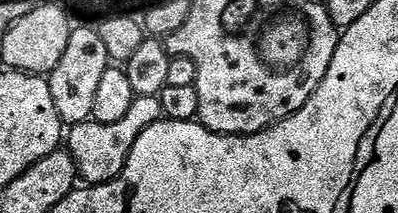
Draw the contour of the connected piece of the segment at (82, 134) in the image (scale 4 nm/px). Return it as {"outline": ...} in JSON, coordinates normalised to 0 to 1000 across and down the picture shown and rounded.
{"outline":[[[342,451],[334,498],[314,531],[314,554],[296,573],[256,582],[226,559],[201,582],[176,587],[163,638],[163,704],[183,742],[198,803],[198,845],[211,869],[261,864],[304,817],[314,798],[314,761],[324,742],[324,704],[334,704],[334,667],[374,610],[399,563],[412,559],[405,479],[397,451]]]}

